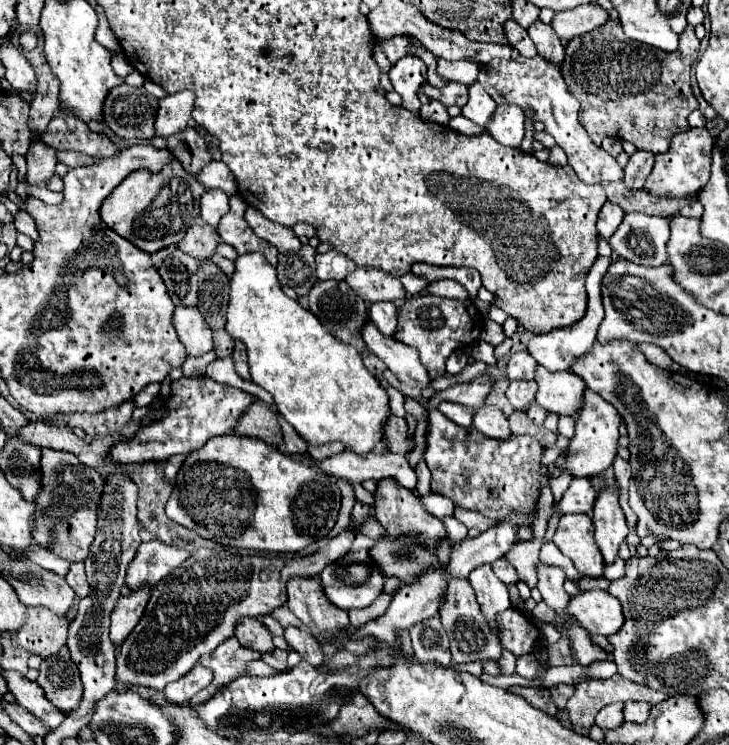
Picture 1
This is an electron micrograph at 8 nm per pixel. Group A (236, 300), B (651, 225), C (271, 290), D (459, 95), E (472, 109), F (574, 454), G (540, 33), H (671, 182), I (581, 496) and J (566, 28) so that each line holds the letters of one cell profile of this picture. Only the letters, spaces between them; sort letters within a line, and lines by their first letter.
A C
B
D
E
F
G
H
I
J

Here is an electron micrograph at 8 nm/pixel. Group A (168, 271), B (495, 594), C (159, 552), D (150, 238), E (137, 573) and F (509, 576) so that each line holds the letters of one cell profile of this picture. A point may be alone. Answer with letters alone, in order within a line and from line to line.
A
B
C E
D
F

